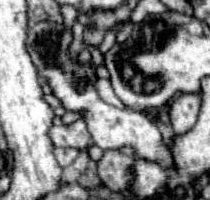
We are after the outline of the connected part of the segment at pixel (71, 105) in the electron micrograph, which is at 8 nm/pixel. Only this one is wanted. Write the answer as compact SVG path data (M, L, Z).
M38 21L28 25L28 39L26 49L32 55L32 63L38 69L38 77L46 79L52 93L60 99L62 107L66 111L82 113L82 119L88 125L88 131L92 135L92 141L100 149L120 149L124 145L132 145L136 149L136 157L144 157L150 161L158 161L164 167L172 167L172 157L168 151L168 145L164 143L158 127L144 115L132 109L118 109L114 105L108 105L100 99L96 91L96 71L94 65L78 61L78 55L70 55L72 45L72 29L68 29L64 23L52 23L52 21Z

